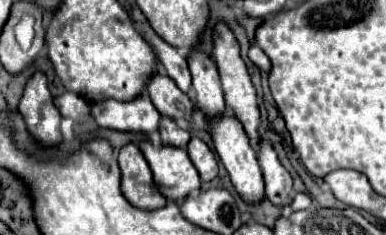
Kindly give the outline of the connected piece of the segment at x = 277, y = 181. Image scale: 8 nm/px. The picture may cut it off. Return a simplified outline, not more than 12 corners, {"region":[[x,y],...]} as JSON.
{"region":[[261,135],[257,157],[265,195],[291,205],[293,181],[271,141]]}

